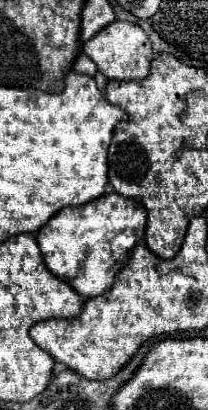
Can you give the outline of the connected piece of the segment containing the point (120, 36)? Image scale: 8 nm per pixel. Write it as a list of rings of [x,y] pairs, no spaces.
[[[113,21],[105,29],[101,29],[95,37],[83,43],[83,53],[91,57],[99,71],[109,77],[109,79],[119,79],[119,81],[135,81],[135,79],[145,79],[149,75],[149,67],[153,61],[153,49],[147,33],[129,21]]]

